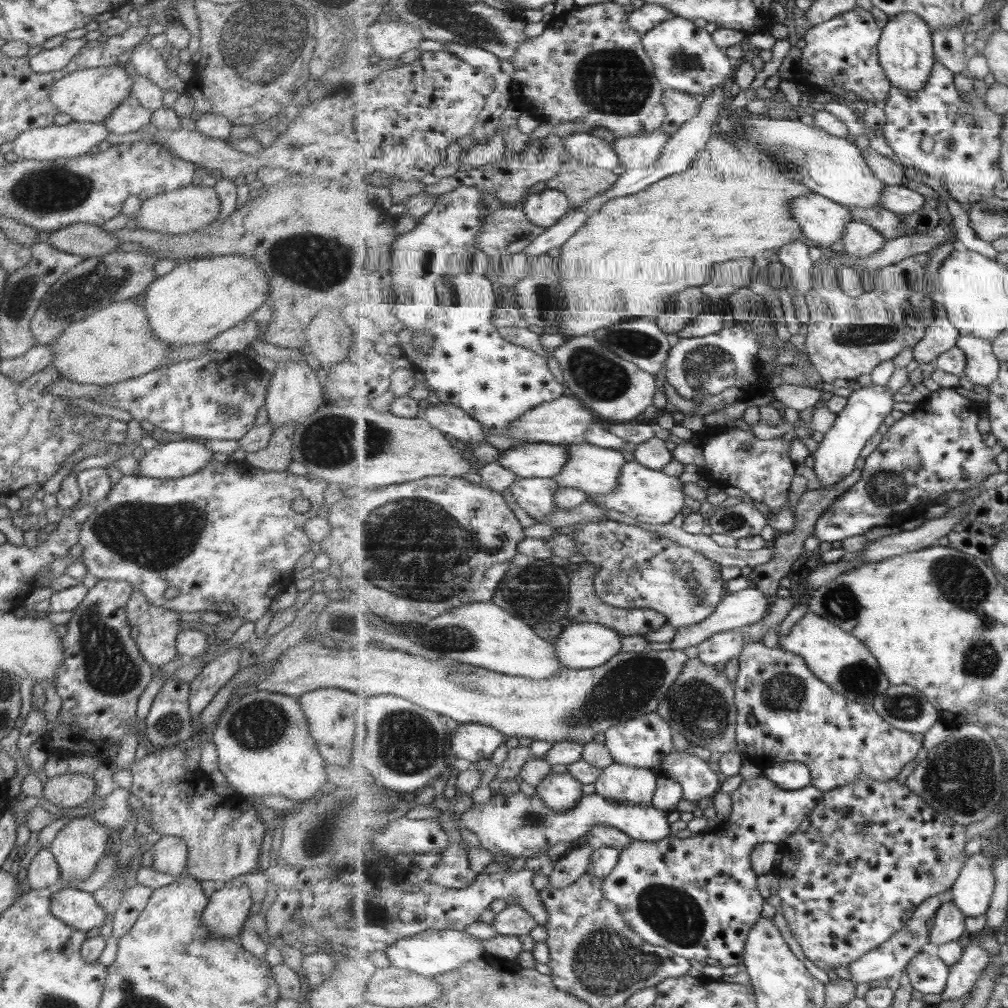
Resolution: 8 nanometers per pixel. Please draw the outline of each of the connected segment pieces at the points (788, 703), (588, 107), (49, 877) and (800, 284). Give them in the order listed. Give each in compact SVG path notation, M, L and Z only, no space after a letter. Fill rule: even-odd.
M749 639L741 656L740 671L736 677L736 704L738 707L738 748L754 766L763 772L781 763L801 762L811 768L812 785L824 793L856 780L895 780L903 768L913 762L924 747L924 734L905 732L889 724L871 703L849 701L835 693L827 682L811 672L803 657L783 649L767 648L763 642Z
M613 1L574 7L555 18L536 37L527 37L512 58L511 100L534 117L549 124L583 122L594 128L611 130L616 137L649 134L662 128L667 111L663 104L665 86L655 72L654 61L646 53L642 36L630 25L623 5Z
M49 850L37 851L26 870L28 888L45 888L55 886L59 880L59 867Z
M801 239L784 244L777 250L779 260L786 265L791 274L792 285L796 292L806 297L809 290L813 290L811 282L811 268L814 266L809 256L809 245Z

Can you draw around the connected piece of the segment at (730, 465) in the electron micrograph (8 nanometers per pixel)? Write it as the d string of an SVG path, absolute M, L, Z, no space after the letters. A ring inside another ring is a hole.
M711 429L707 436L701 438L698 446L705 455L705 466L700 469L701 475L719 488L734 486L741 489L749 501L763 502L768 506L770 515L768 524L776 535L791 533L798 524L795 507L789 508L789 490L797 472L797 463L789 456L791 442L782 437L773 440L758 440L752 431L731 429ZM749 443L750 449L743 449L743 444Z

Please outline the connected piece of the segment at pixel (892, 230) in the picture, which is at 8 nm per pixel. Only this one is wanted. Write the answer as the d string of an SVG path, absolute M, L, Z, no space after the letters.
M849 208L853 221L867 224L879 231L886 240L891 240L901 236L901 216L886 210L885 208L873 208L873 210L863 210L863 208Z

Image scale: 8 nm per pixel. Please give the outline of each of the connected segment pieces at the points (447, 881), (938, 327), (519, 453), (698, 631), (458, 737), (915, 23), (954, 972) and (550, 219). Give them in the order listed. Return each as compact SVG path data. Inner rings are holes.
M463 840L459 844L447 846L441 853L440 861L430 870L430 881L445 888L467 888L478 873L469 869L466 848L468 846Z
M944 305L939 306L938 313L926 335L914 346L914 357L919 363L937 360L943 353L955 348L960 339L960 330L948 319Z
M522 443L502 451L498 463L521 478L554 478L568 462L564 445Z
M756 586L753 588L747 587L736 592L728 592L715 612L710 618L691 628L681 628L676 631L676 635L671 641L671 649L683 651L684 648L694 646L698 648L705 640L711 636L725 633L729 631L741 630L747 626L755 625L757 622L763 621L763 618L768 614L769 599L764 592L761 592Z
M459 724L449 739L449 746L459 759L471 764L490 761L493 752L505 741L499 729L485 724Z
M905 11L890 17L890 21L882 29L882 39L878 47L880 63L892 86L901 87L905 91L921 91L925 88L937 58L934 53L934 30L922 16Z
M966 942L963 958L950 967L948 983L941 998L959 1000L972 992L975 983L982 977L982 972L990 964L990 956L981 946Z
M548 188L541 193L528 196L524 202L529 221L543 229L554 227L572 210L565 193Z

